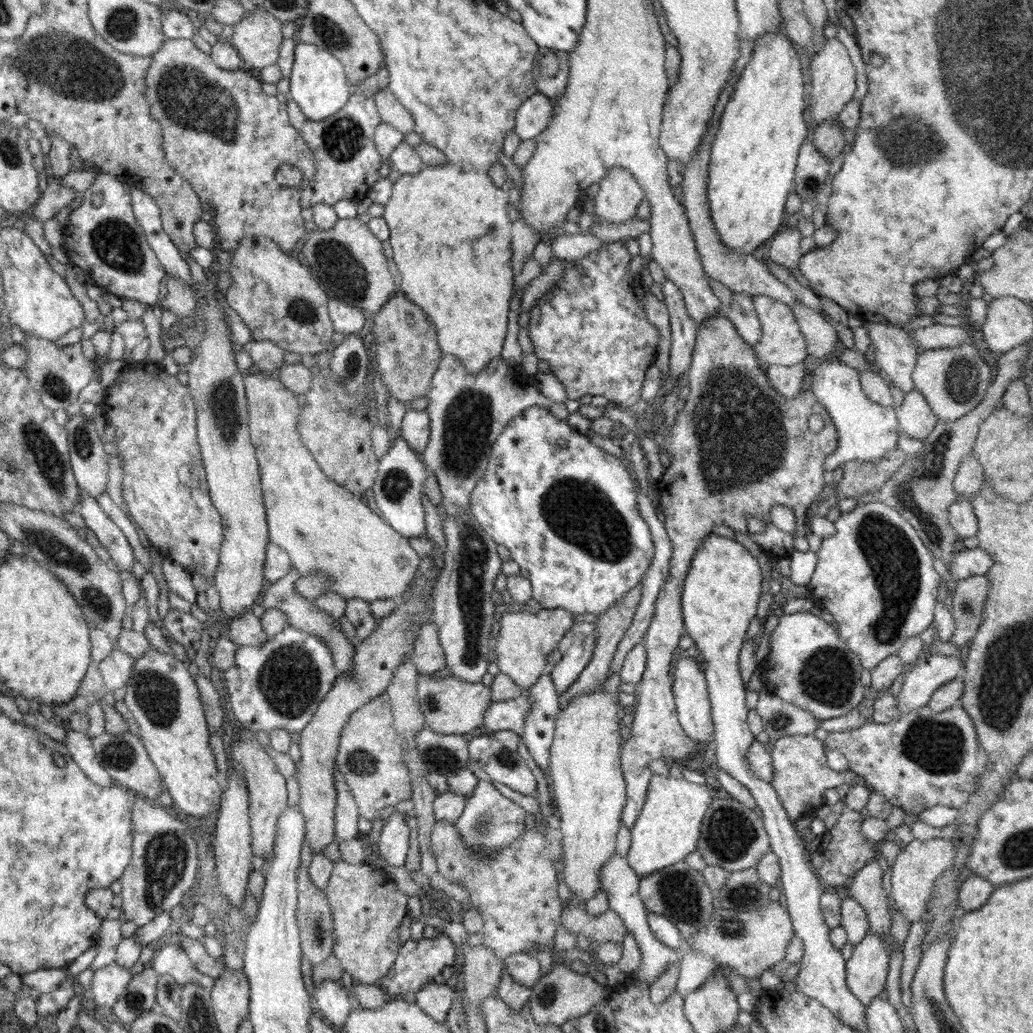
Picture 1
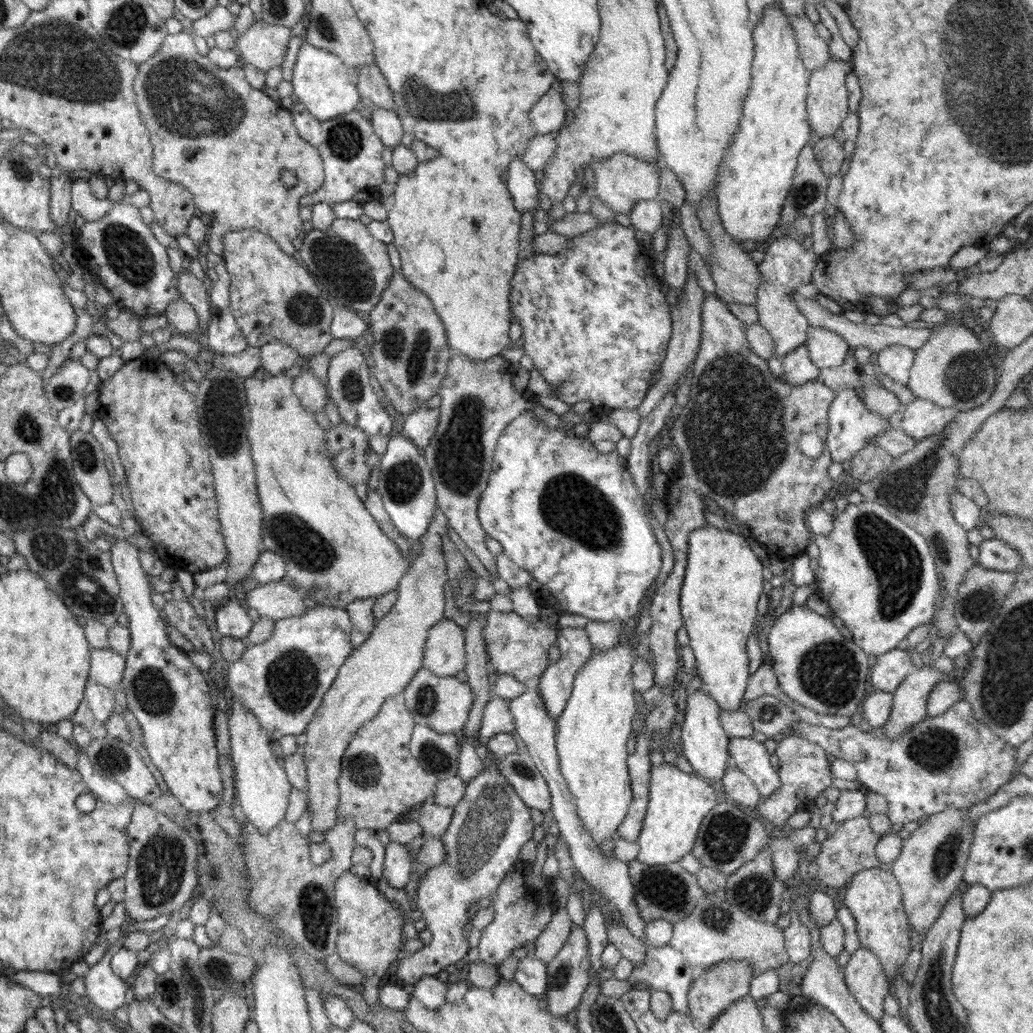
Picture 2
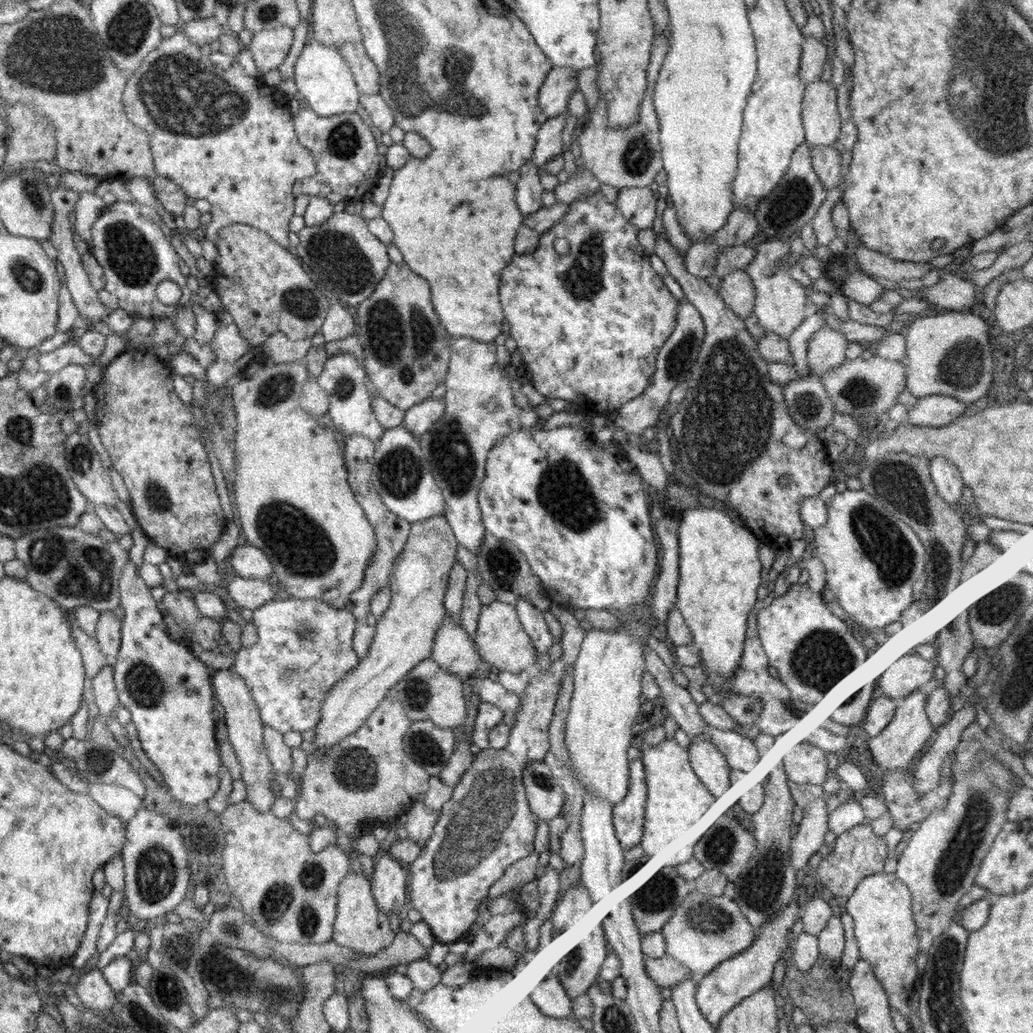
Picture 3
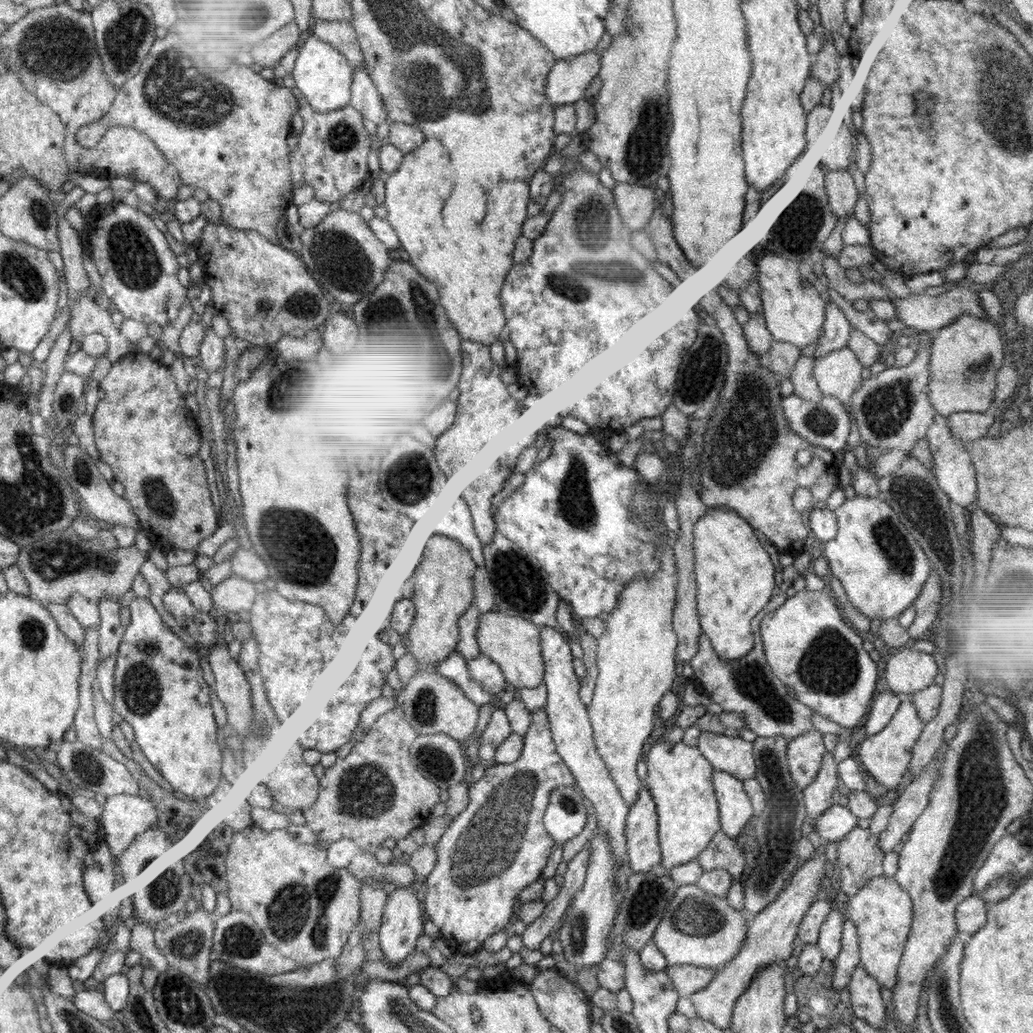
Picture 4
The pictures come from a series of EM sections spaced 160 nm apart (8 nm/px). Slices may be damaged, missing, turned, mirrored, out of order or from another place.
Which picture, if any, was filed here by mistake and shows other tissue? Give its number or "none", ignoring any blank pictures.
none

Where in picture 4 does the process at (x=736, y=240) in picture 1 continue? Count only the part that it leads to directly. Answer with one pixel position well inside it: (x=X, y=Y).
(x=774, y=123)

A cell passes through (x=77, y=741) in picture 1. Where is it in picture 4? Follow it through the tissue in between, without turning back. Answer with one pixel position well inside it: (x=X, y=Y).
(x=126, y=816)

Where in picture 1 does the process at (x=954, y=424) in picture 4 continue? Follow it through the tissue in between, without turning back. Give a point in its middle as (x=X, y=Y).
(x=915, y=418)

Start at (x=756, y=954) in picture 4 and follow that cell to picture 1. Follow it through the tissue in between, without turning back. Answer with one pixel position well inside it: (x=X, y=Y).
(x=712, y=1009)

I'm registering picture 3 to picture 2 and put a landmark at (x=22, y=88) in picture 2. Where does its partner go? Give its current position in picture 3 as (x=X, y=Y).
(x=20, y=85)

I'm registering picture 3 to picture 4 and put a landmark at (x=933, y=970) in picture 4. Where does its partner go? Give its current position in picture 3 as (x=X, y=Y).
(x=934, y=972)

